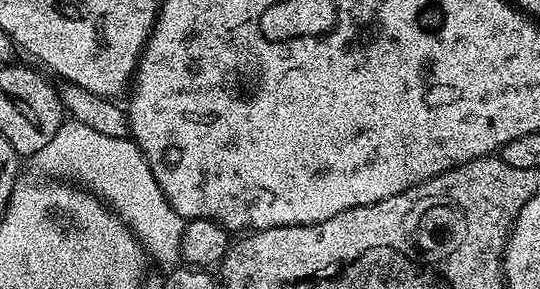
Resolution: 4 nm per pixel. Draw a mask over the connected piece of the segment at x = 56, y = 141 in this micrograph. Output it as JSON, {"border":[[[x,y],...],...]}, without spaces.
{"border":[[[64,120],[54,132],[54,138],[34,154],[34,160],[37,168],[44,173],[41,175],[79,184],[103,200],[140,241],[151,261],[153,258],[158,265],[167,268],[179,261],[185,219],[169,206],[166,196],[158,188],[150,164],[144,159],[144,153],[136,147],[131,137],[102,136],[102,132],[94,132],[94,128],[86,124]]]}

